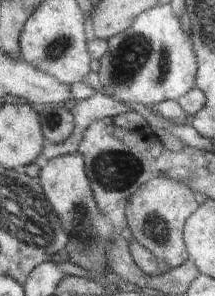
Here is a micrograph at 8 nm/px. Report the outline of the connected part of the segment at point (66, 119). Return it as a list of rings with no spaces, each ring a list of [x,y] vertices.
[[[47,105],[40,112],[40,128],[46,144],[64,142],[74,130],[74,116],[63,105]]]

